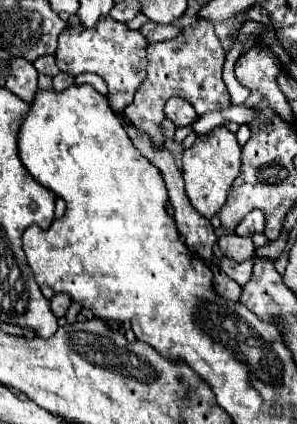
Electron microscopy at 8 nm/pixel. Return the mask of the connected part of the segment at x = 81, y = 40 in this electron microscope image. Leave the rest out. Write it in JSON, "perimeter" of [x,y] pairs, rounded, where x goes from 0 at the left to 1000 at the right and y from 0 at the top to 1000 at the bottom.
{"perimeter":[[[347,38],[327,52],[327,66],[232,61],[199,85],[199,113],[185,123],[192,156],[205,170],[239,179],[279,170],[333,175],[367,208],[367,245],[387,264],[414,264],[414,255],[448,236],[455,212],[488,184],[488,113],[495,94],[461,71],[434,71],[421,57],[380,47],[374,38]]]}

